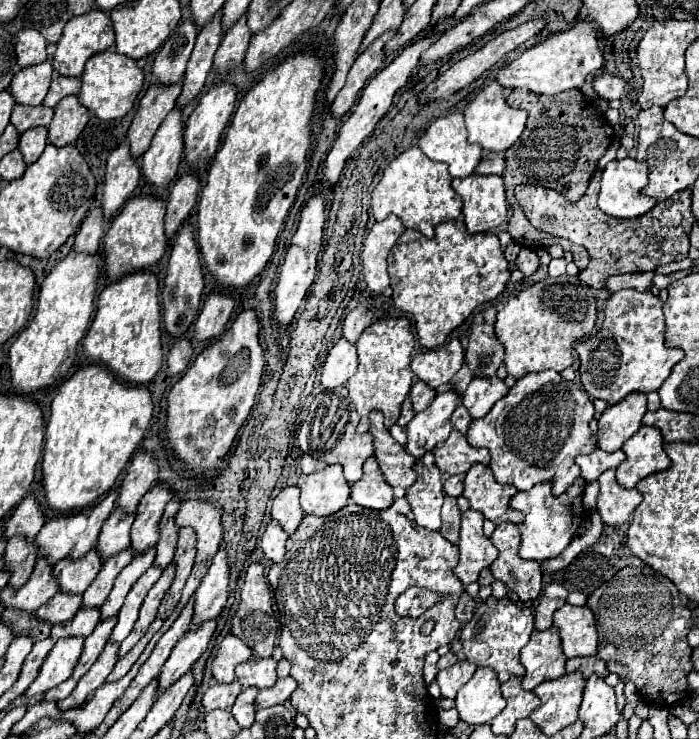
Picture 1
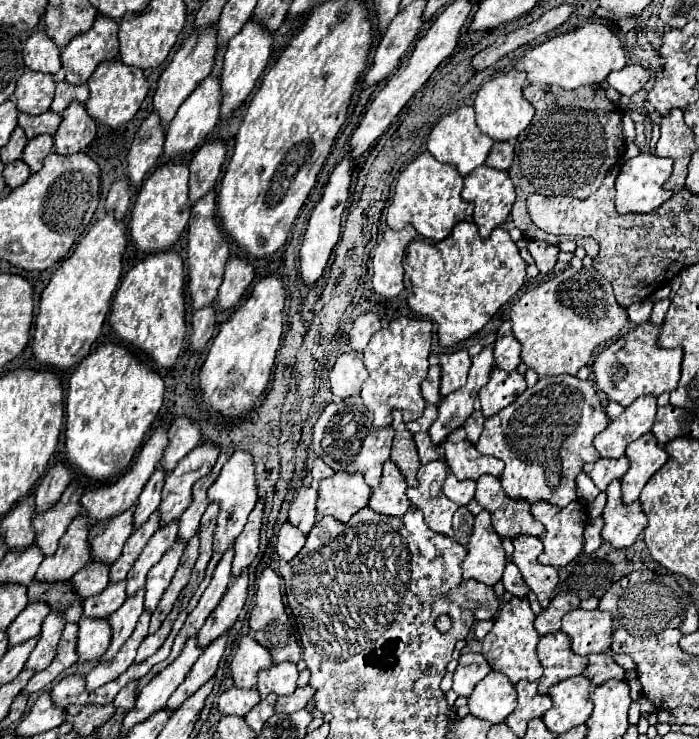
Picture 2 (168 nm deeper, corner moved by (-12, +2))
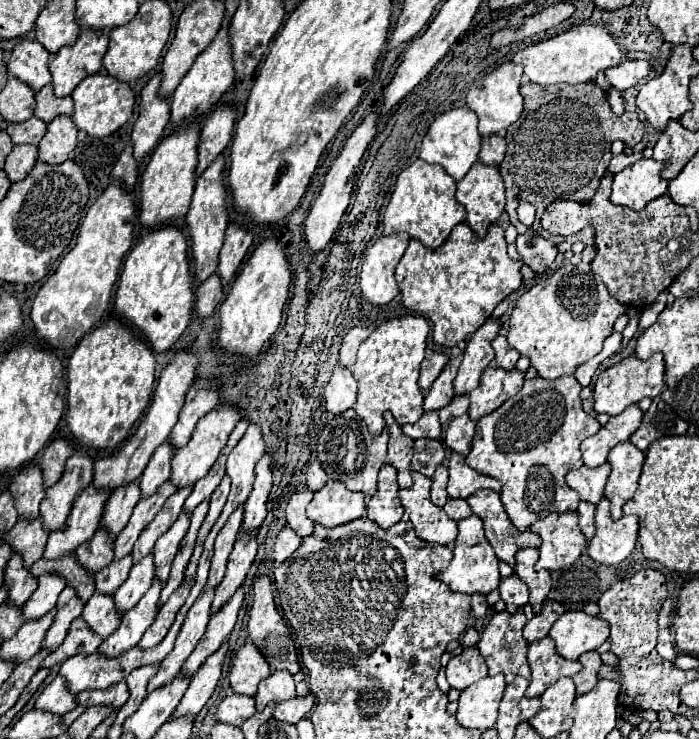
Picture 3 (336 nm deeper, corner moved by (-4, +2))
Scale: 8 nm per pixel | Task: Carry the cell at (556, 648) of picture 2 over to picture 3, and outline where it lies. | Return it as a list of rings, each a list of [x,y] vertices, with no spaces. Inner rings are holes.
[[[548,636],[528,646],[528,664],[532,668],[532,678],[530,678],[526,696],[530,698],[540,696],[558,678],[574,676],[582,668],[578,660],[574,662],[574,660],[562,658],[554,648],[554,640]]]

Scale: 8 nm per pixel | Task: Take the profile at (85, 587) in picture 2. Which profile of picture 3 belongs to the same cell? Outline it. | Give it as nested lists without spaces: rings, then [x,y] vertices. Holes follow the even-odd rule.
[[[96,530],[94,538],[84,542],[76,552],[78,562],[92,574],[100,572],[100,568],[106,568],[112,560],[114,560],[114,552],[112,552],[112,540],[106,536],[104,530]]]

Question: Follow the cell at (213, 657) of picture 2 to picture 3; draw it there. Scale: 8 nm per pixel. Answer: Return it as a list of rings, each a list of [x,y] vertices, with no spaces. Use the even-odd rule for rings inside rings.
[[[238,590],[224,604],[224,608],[210,618],[206,634],[202,636],[202,640],[196,646],[196,650],[188,656],[186,664],[182,666],[182,672],[184,672],[182,676],[192,678],[196,674],[196,670],[204,664],[204,660],[208,656],[212,656],[224,644],[224,640],[230,636],[230,632],[232,632],[232,628],[236,624],[236,616],[238,616],[238,610],[242,606],[242,600],[244,600],[244,594],[242,594],[242,590]]]

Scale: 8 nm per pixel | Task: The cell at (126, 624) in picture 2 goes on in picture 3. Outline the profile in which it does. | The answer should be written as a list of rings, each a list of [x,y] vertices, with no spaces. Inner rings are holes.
[[[146,556],[144,560],[140,560],[138,564],[132,566],[128,580],[114,594],[116,610],[118,610],[120,618],[124,616],[124,612],[128,612],[128,608],[138,604],[138,600],[152,586],[152,580],[154,580],[154,564],[152,564],[152,556]]]

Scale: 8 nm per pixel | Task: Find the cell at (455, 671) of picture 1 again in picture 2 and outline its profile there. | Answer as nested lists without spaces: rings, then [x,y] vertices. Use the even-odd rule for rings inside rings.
[[[476,652],[462,654],[458,658],[458,668],[454,672],[454,686],[452,686],[452,690],[458,696],[470,696],[474,686],[484,676],[488,676],[490,670],[492,668],[490,668],[490,664],[486,662],[486,658],[482,654],[476,654]]]

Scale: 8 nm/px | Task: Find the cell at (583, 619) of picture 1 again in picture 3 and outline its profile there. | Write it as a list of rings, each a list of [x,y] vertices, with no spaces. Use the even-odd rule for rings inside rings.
[[[582,610],[564,612],[550,628],[550,638],[556,642],[560,656],[568,660],[578,660],[580,654],[600,648],[610,634],[606,620],[598,616],[588,616]]]

